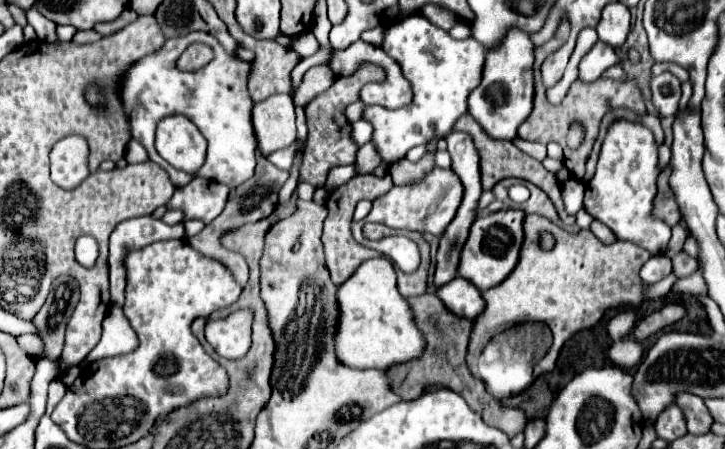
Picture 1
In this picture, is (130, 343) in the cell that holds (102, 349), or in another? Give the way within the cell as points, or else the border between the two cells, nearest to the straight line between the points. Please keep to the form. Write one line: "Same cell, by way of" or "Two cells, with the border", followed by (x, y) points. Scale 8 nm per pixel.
Same cell, by way of (116, 341)

